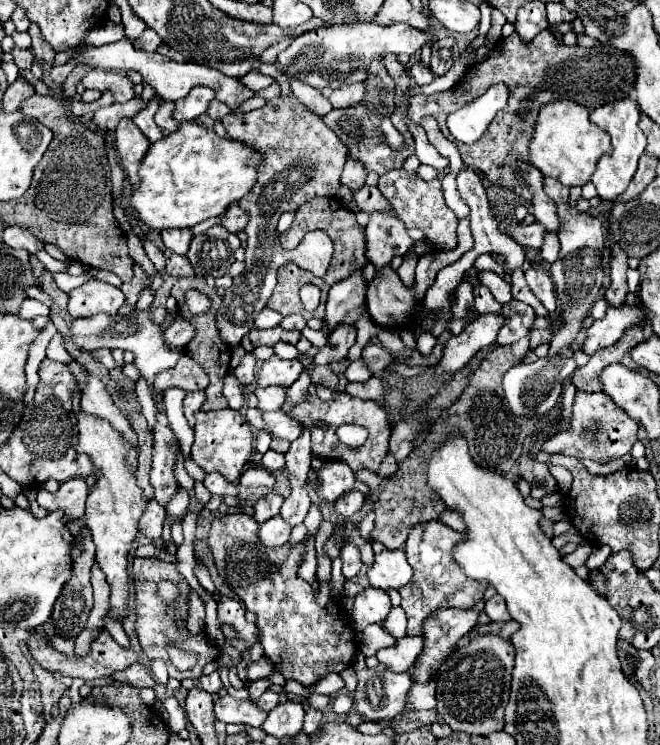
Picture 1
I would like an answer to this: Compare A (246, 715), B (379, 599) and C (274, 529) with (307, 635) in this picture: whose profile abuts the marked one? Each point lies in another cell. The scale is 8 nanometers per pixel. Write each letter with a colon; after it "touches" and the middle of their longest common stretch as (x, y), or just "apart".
A: apart
B: touches (351, 624)
C: touches (266, 546)

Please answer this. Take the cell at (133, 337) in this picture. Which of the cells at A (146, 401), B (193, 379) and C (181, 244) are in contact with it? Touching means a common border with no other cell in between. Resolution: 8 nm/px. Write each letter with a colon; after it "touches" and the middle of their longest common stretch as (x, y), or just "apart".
A: touches (148, 387)
B: touches (161, 371)
C: apart

